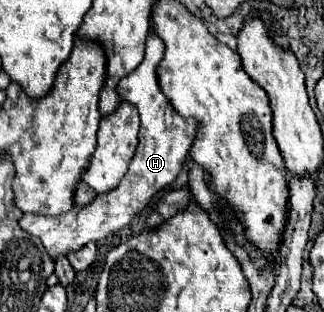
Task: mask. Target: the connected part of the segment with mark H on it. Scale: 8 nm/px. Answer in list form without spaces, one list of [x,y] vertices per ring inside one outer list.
[[[148,35],[146,41],[146,57],[144,61],[124,79],[120,79],[116,91],[122,101],[132,103],[138,113],[140,113],[140,135],[138,135],[138,147],[136,153],[130,161],[130,167],[126,175],[122,177],[120,185],[108,193],[96,195],[88,205],[84,207],[72,207],[72,211],[56,215],[56,217],[46,217],[46,215],[36,215],[36,213],[24,213],[22,219],[18,221],[20,227],[36,235],[46,251],[56,259],[58,255],[66,255],[68,251],[76,251],[84,247],[88,241],[100,241],[116,231],[120,231],[124,225],[132,221],[136,213],[140,213],[148,201],[166,185],[170,185],[176,175],[182,169],[182,161],[188,155],[190,145],[194,143],[196,131],[198,131],[198,119],[194,117],[180,117],[176,109],[170,105],[166,95],[160,89],[156,67],[162,61],[164,55],[164,41],[160,41],[158,35]]]

